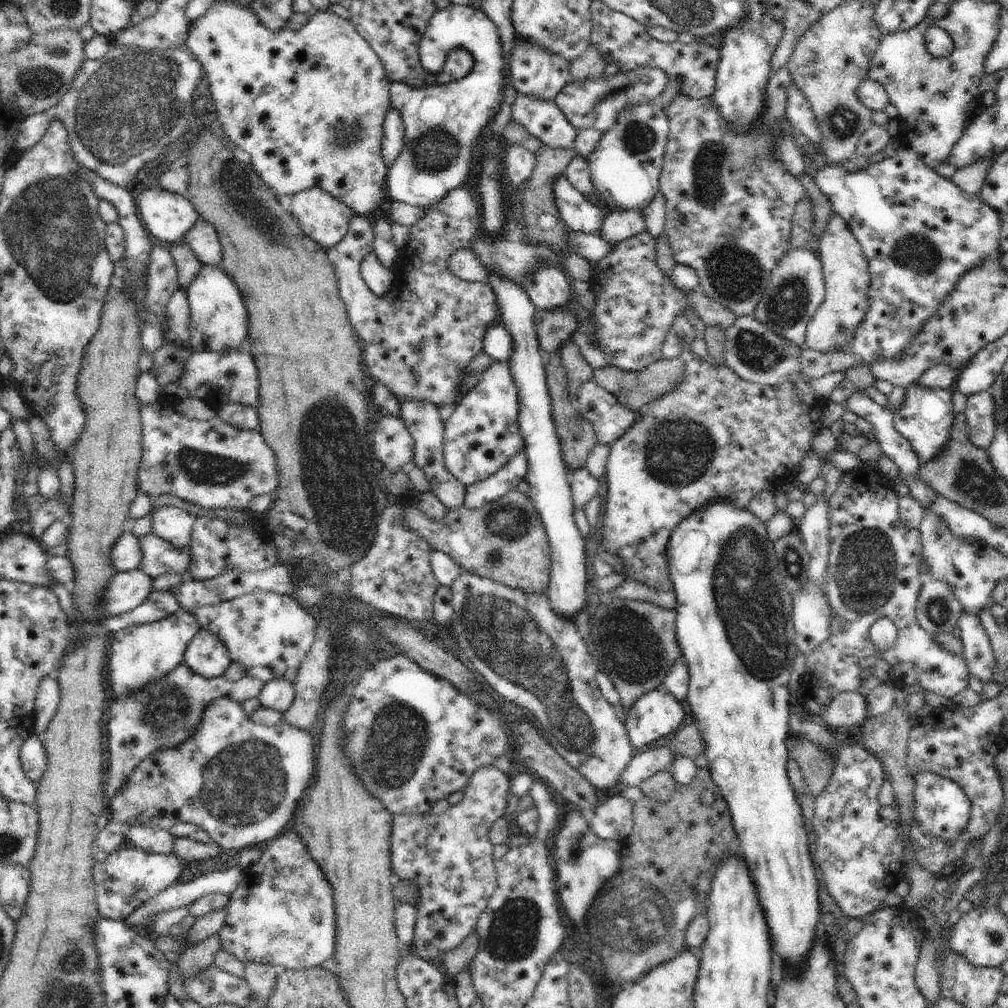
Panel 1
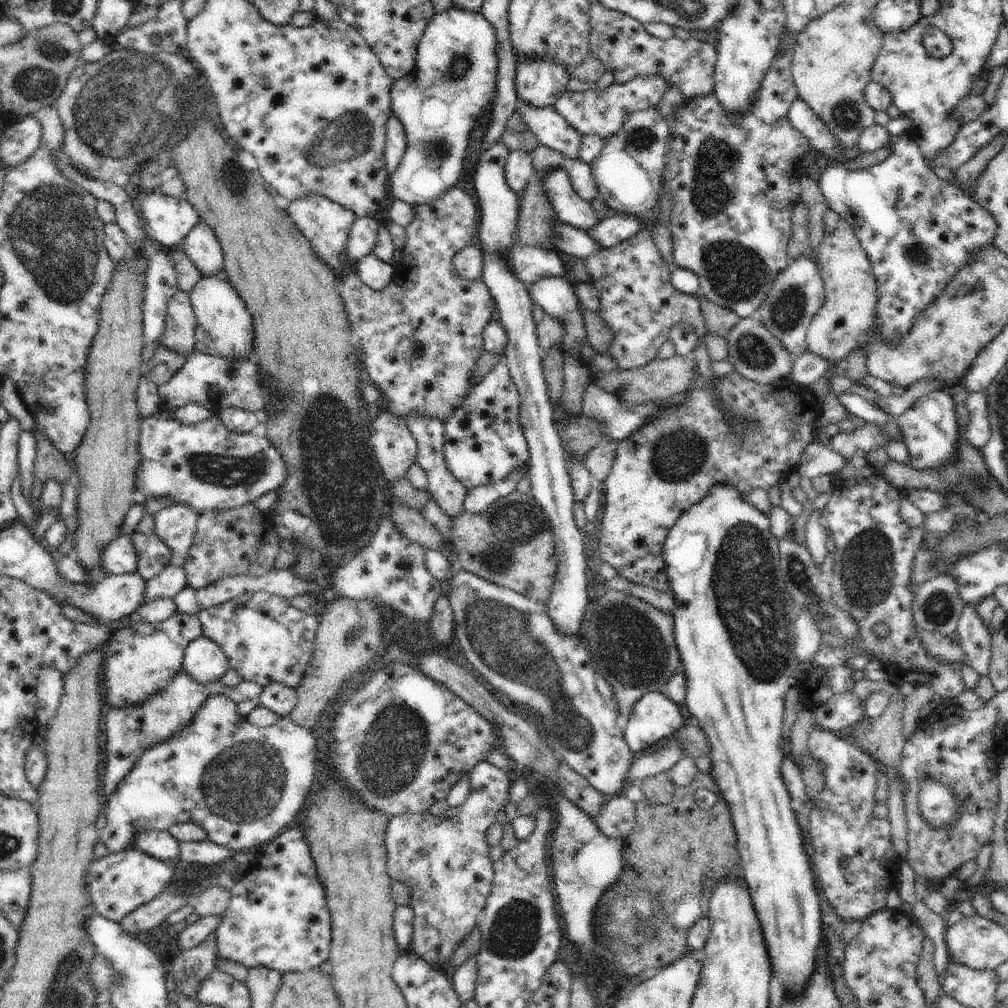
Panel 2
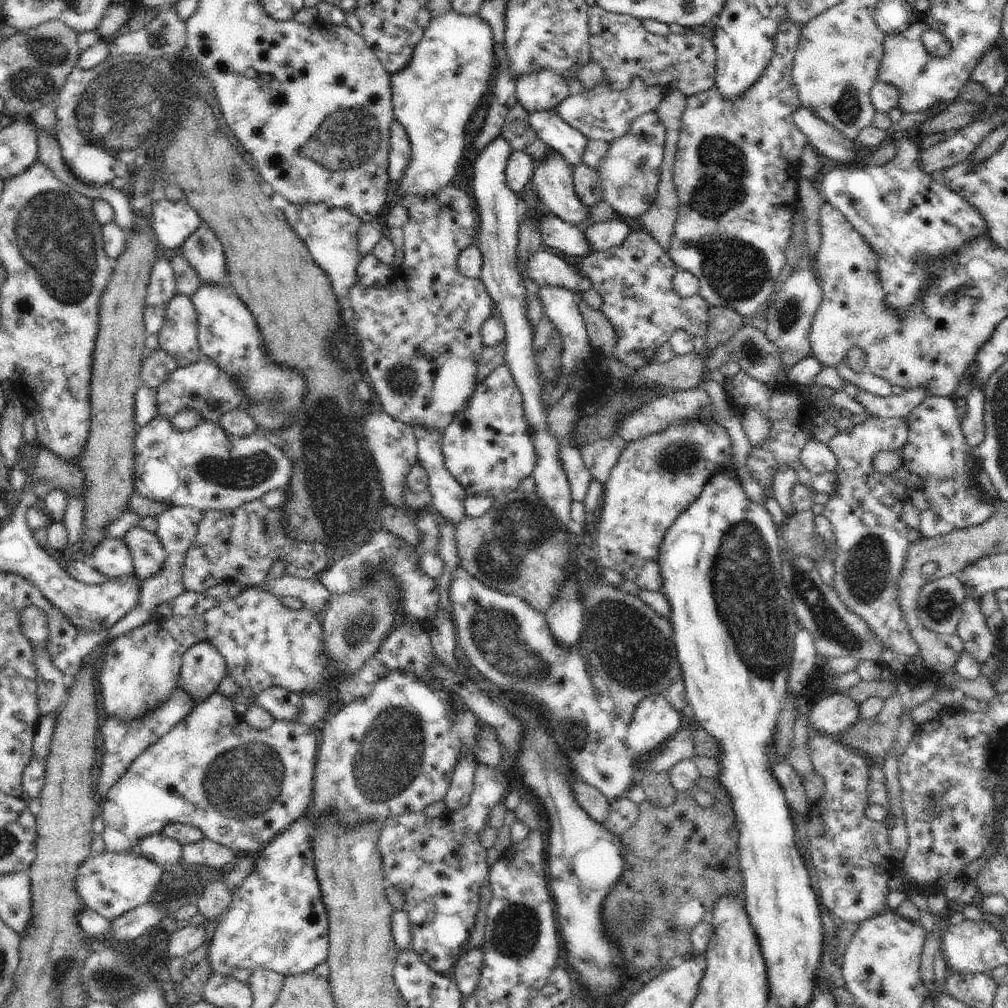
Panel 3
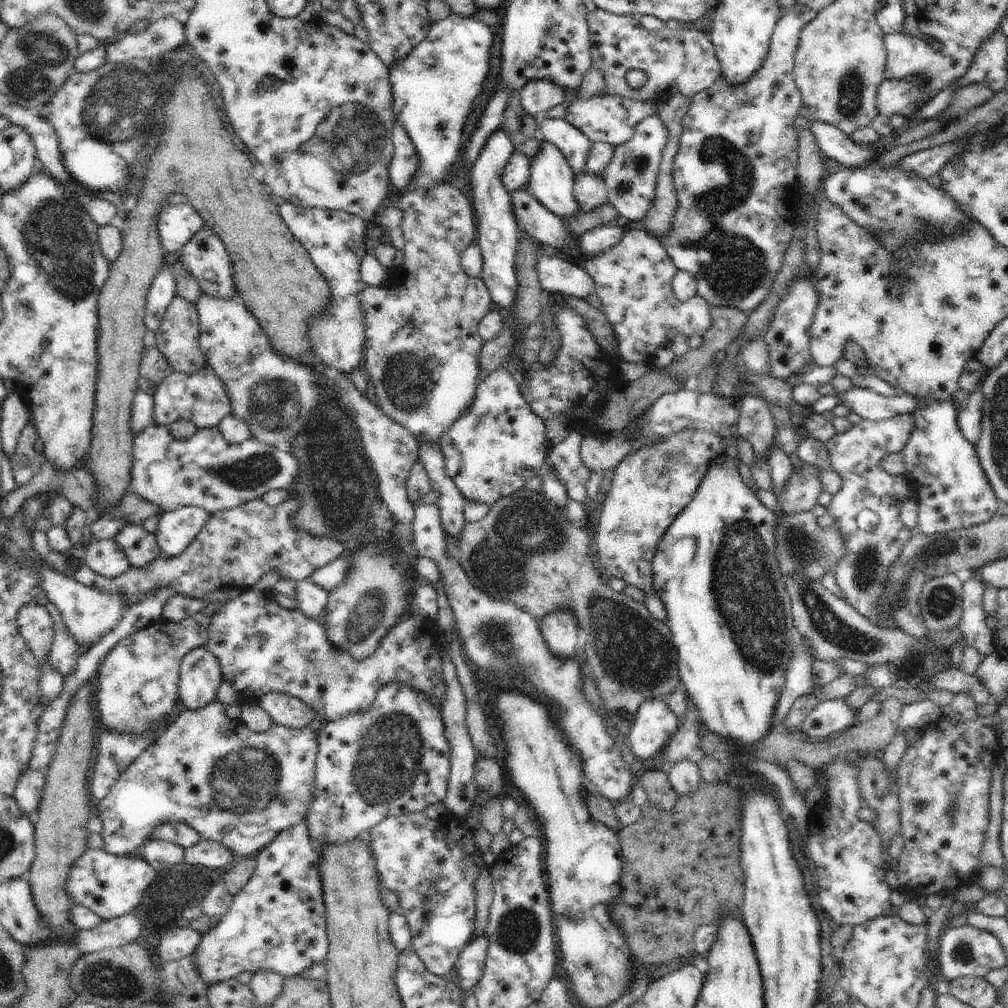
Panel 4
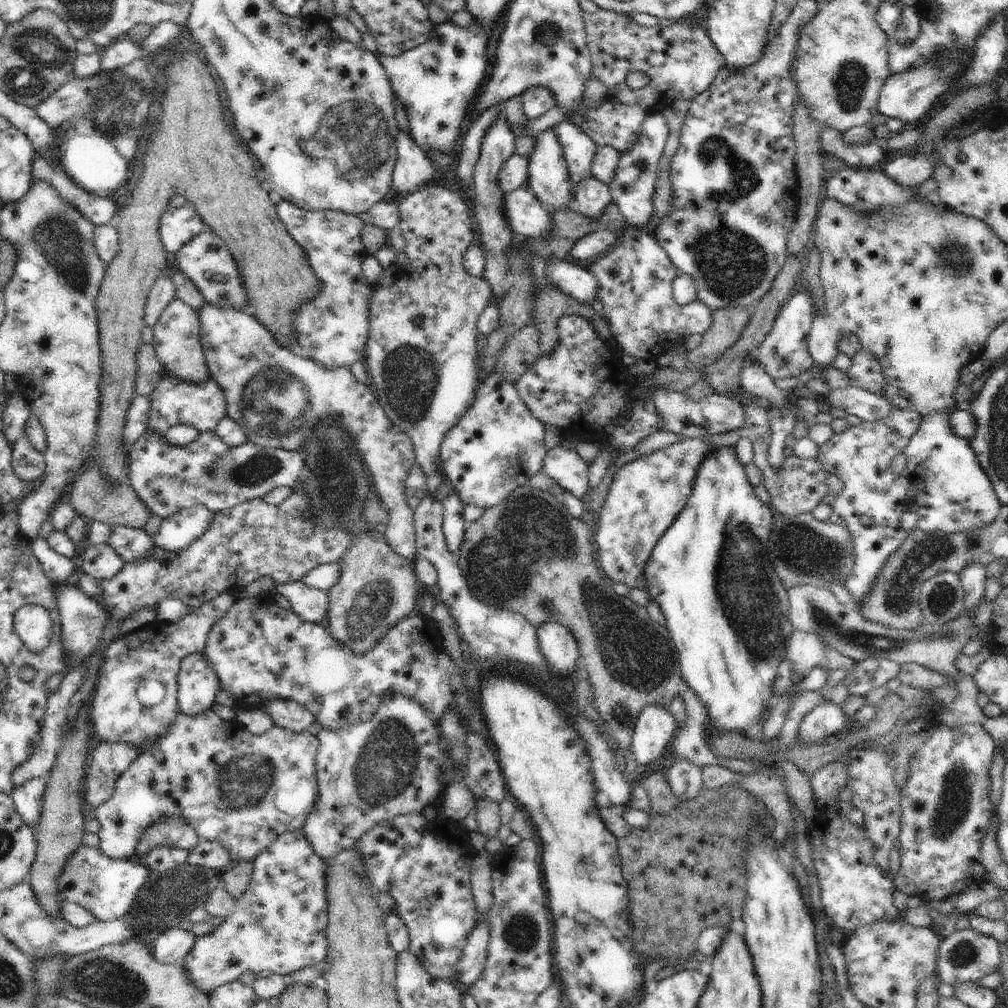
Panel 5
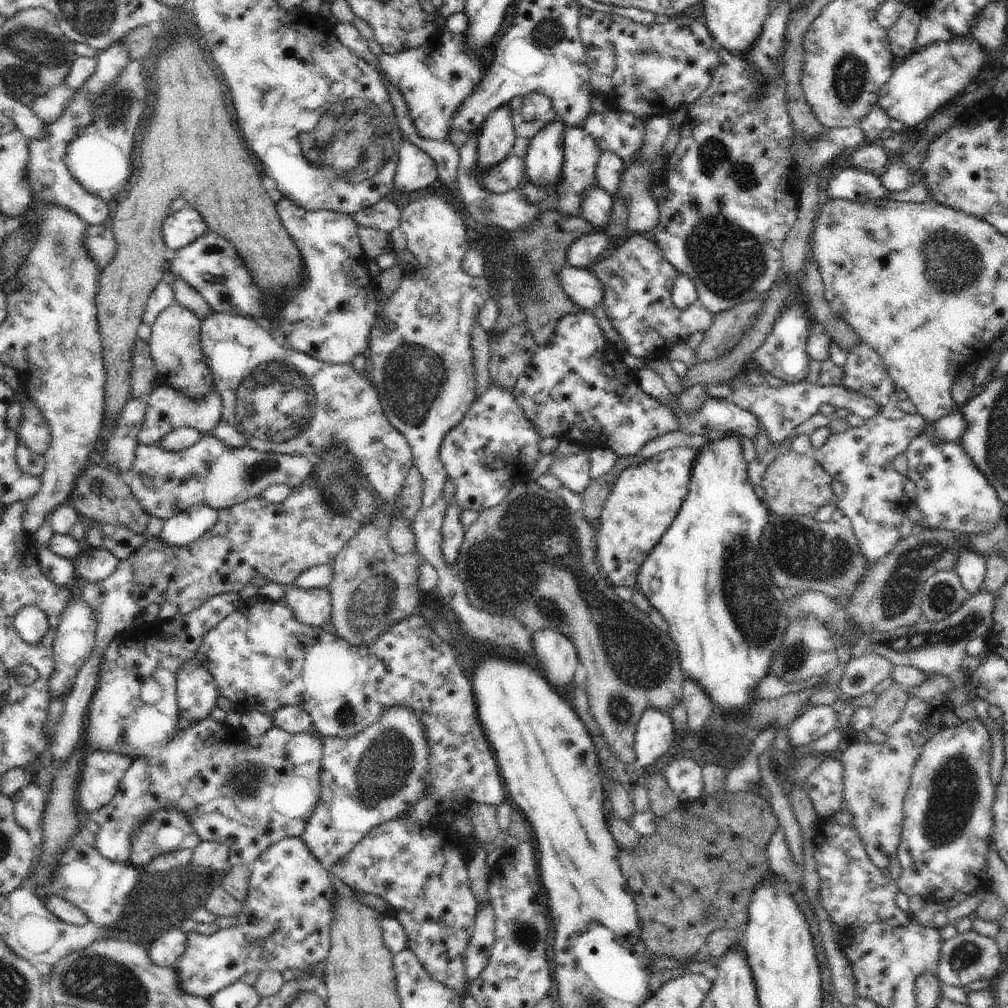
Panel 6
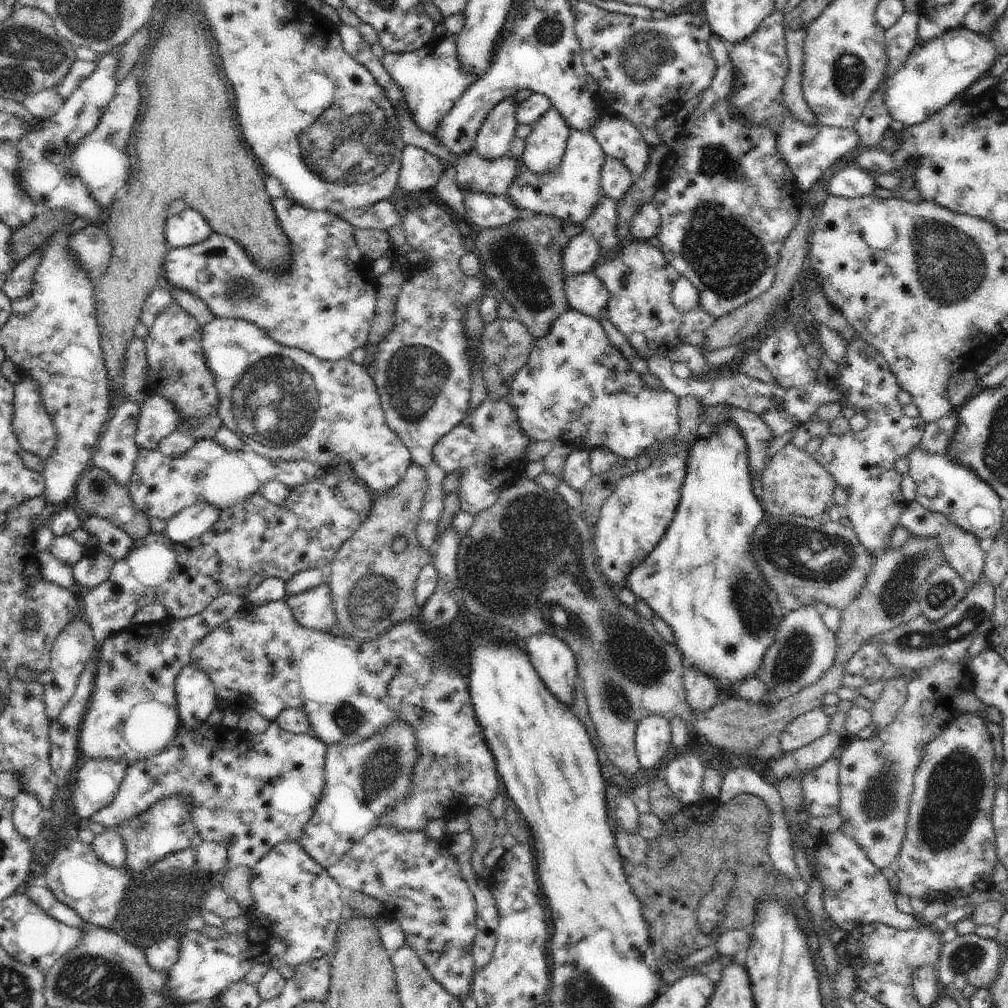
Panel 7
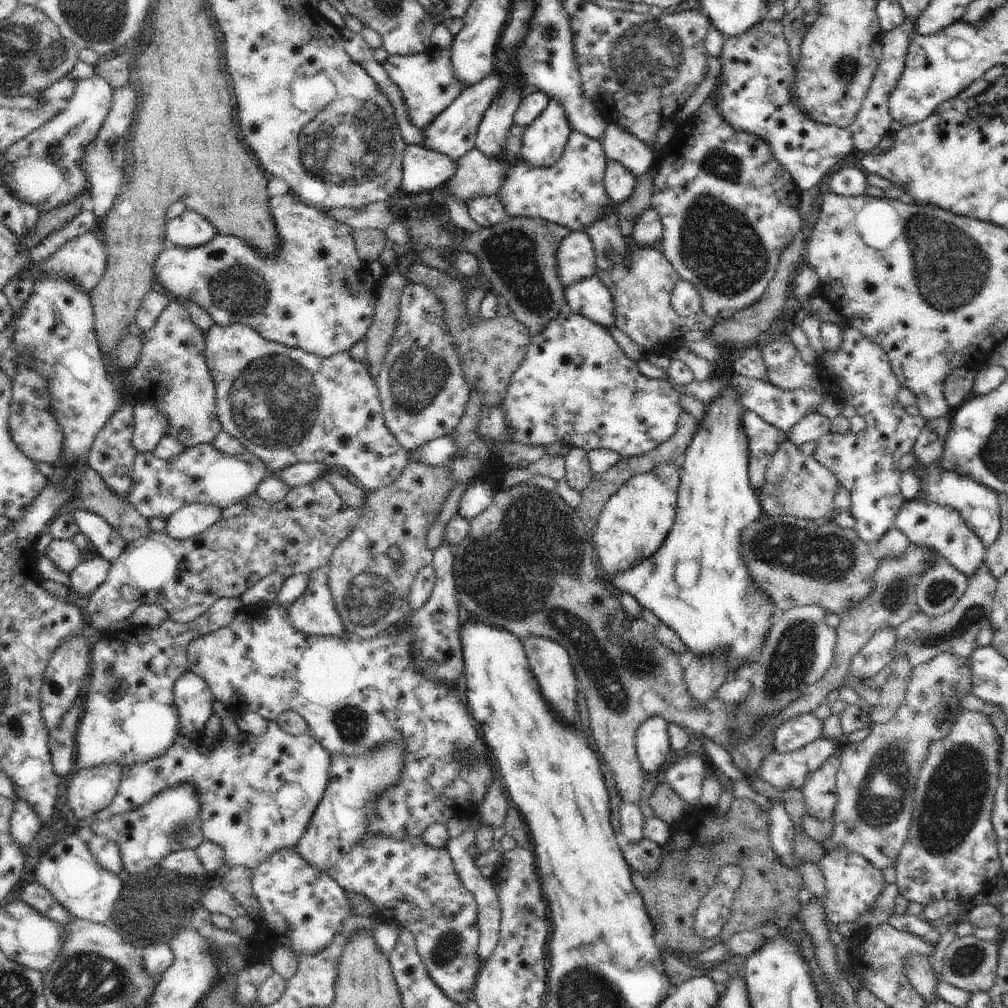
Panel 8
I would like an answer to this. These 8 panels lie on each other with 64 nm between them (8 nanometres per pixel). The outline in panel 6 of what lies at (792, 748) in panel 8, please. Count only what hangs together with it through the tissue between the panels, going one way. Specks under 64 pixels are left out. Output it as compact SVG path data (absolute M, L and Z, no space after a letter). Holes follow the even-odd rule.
M819 705L803 712L790 726L792 747L808 747L838 728L839 713L832 706Z

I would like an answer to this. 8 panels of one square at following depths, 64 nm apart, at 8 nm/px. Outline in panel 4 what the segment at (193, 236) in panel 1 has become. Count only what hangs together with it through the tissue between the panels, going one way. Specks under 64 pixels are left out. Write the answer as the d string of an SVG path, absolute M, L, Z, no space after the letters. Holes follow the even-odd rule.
M208 226L196 232L181 251L180 262L196 278L201 293L218 300L236 299L228 252Z

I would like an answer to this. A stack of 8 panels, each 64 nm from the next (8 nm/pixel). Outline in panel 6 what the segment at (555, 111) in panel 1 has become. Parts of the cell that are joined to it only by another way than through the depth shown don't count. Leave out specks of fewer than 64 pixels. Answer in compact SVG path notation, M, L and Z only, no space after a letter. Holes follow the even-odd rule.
M568 127L565 130L565 146L564 146L564 167L563 178L556 187L548 189L538 189L528 180L525 180L518 189L522 189L522 193L532 205L538 205L542 210L559 211L562 215L581 215L581 201L583 193L593 185L596 185L596 164L602 150L596 145L594 138L591 138L580 127Z

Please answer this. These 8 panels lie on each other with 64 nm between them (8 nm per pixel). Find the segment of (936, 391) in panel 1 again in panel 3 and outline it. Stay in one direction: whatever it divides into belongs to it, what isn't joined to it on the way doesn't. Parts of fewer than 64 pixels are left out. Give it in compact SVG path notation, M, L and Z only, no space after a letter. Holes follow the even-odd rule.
M928 396L920 402L905 422L907 423L909 434L908 441L903 447L903 466L910 473L920 476L923 481L922 489L929 499L929 508L921 513L920 527L918 528L922 537L933 538L939 535L946 535L955 529L966 529L975 525L980 525L992 517L998 510L982 492L981 487L976 487L974 483L973 471L976 469L972 448L966 443L962 433L961 421L957 414L957 407L953 398Z

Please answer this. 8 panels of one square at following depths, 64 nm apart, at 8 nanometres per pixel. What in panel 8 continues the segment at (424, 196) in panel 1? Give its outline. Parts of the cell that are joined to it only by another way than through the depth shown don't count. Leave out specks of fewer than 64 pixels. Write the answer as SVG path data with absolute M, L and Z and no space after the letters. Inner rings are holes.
M430 47L427 53L412 55L388 55L381 64L390 80L400 87L410 122L418 128L426 128L434 122L463 92L464 84L454 76L450 66L450 50L436 50Z

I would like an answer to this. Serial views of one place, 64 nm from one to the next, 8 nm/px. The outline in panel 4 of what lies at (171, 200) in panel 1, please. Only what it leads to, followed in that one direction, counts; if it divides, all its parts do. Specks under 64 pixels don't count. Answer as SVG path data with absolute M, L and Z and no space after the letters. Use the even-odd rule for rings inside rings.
M162 202L157 230L166 253L181 250L204 226L200 214L190 204Z

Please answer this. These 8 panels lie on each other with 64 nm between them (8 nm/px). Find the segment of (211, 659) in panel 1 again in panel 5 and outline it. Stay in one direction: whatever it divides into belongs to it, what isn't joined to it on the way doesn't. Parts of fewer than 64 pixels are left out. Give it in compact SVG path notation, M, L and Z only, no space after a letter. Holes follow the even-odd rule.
M193 653L184 658L177 677L177 704L181 713L195 716L215 707L218 690L221 690L220 680L210 667L206 654Z

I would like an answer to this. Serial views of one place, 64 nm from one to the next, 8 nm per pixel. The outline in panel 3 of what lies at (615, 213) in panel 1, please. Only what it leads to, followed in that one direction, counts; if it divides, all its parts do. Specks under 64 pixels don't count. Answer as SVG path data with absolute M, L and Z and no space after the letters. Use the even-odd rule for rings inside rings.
M622 218L595 223L585 231L591 252L606 251L619 246L632 233Z

